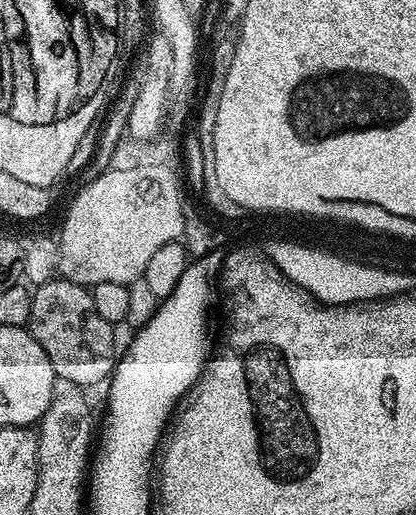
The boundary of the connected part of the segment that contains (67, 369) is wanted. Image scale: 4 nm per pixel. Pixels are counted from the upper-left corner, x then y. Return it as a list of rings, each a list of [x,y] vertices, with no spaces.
[[[54,277],[39,286],[36,286],[31,293],[31,308],[29,309],[29,321],[27,327],[33,338],[37,341],[37,345],[41,345],[41,349],[45,349],[45,357],[49,357],[49,365],[53,365],[56,376],[60,380],[63,379],[75,389],[87,389],[83,387],[95,387],[98,383],[106,384],[110,380],[117,362],[117,351],[115,355],[115,331],[116,328],[109,321],[105,321],[105,317],[101,317],[101,313],[97,313],[97,308],[93,306],[93,297],[88,288],[81,286],[79,283],[74,283],[62,277]]]

